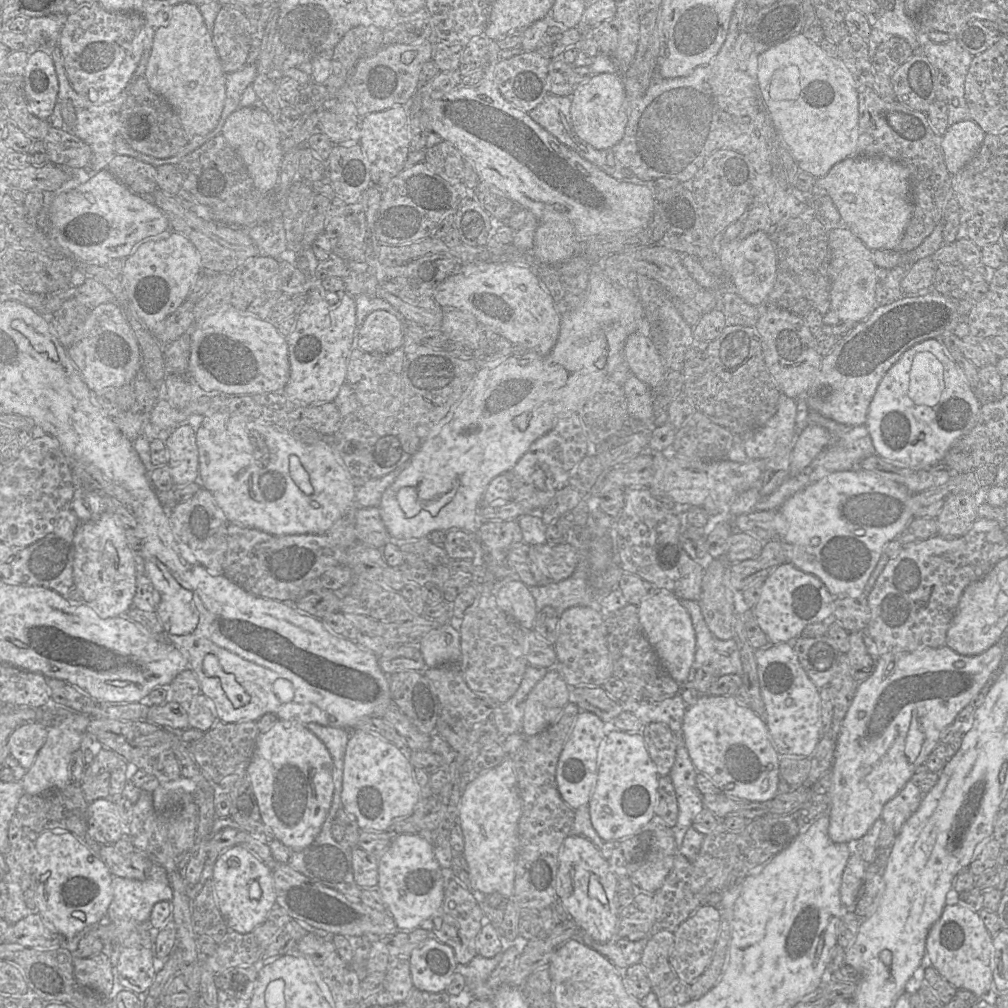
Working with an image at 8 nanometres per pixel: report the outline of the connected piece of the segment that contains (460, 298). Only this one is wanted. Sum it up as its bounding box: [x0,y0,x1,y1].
[433,263,561,356]

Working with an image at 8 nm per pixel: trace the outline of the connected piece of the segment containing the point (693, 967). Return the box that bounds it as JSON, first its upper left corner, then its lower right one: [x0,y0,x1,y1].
[669,904,720,984]

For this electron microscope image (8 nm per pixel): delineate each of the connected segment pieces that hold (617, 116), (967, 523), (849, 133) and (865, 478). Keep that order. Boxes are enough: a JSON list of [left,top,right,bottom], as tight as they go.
[[571,73,628,150],[936,489,983,538],[756,33,859,179],[778,469,914,598]]

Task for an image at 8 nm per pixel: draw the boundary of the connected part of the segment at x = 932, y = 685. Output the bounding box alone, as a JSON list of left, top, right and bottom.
[828,637,1005,843]

